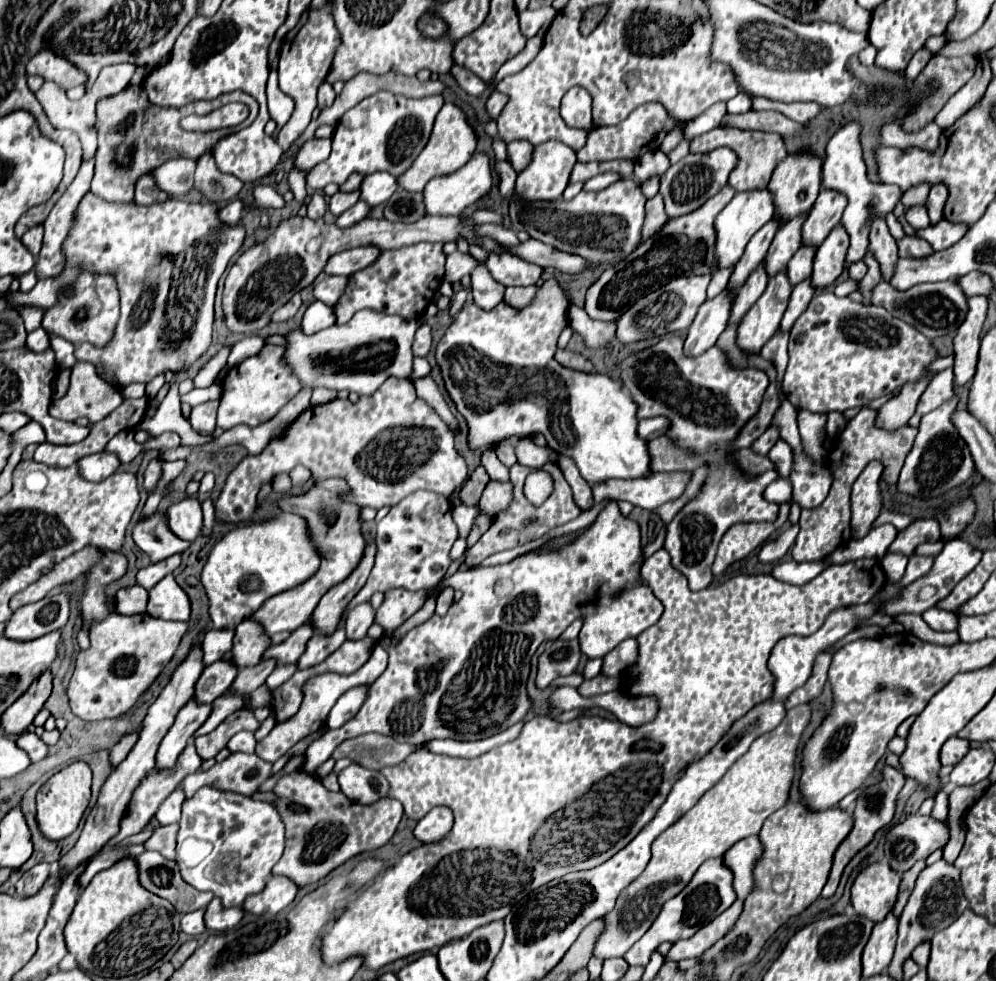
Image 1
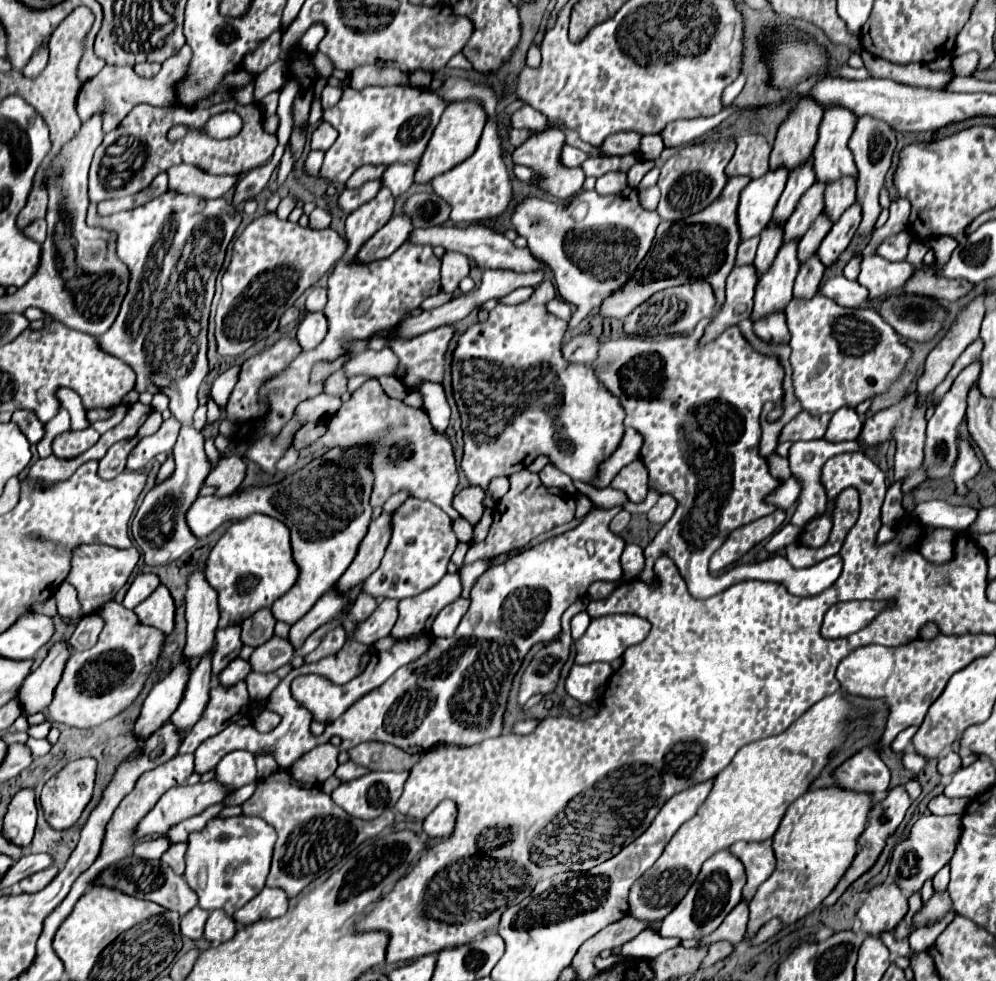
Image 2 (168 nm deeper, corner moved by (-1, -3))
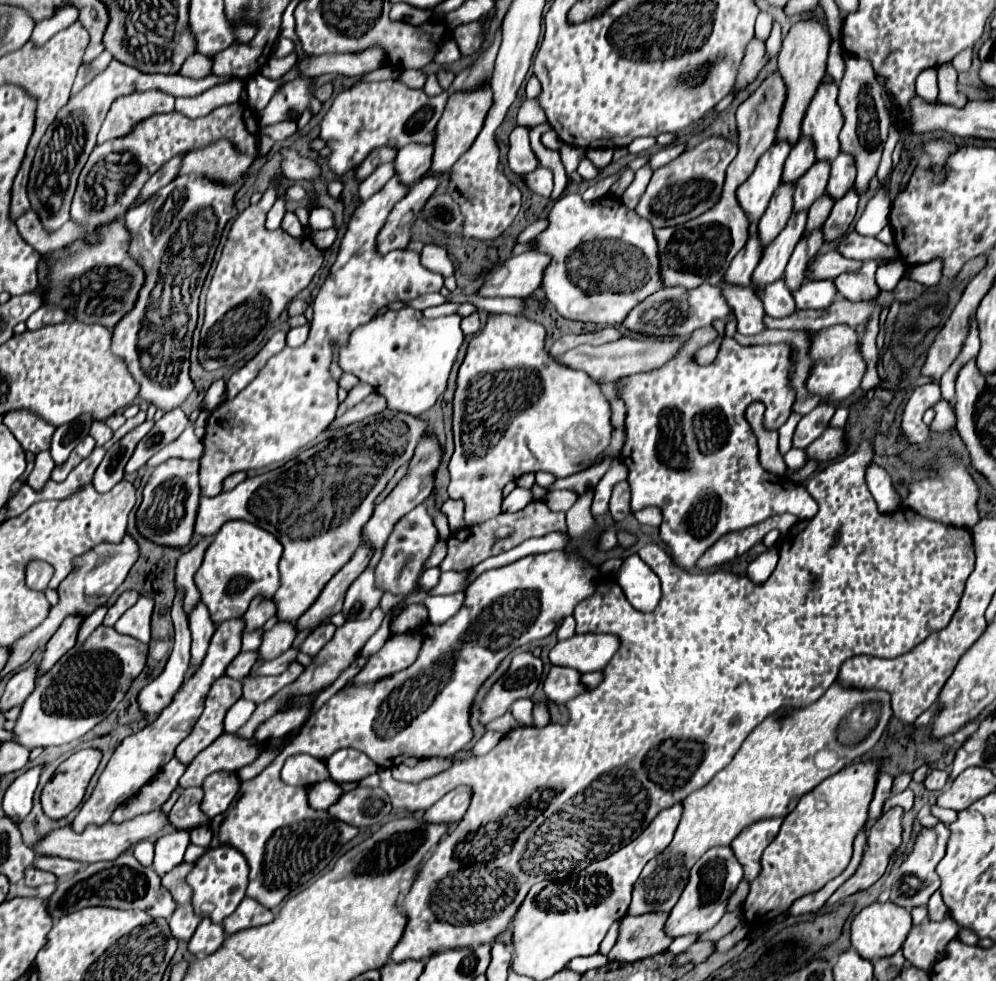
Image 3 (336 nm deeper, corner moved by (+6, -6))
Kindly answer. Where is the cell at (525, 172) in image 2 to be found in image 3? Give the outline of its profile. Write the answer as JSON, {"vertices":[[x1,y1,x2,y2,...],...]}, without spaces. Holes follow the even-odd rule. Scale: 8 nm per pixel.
{"vertices":[[537,167,535,171,531,171,529,175,521,175,521,179,525,181,525,185,529,187,529,191,541,195,541,197,549,197,551,189,553,189,553,175,549,169]]}

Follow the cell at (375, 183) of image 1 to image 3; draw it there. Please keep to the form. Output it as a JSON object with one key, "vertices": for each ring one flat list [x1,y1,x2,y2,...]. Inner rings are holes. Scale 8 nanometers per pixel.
{"vertices":[[407,145,407,147,403,147,397,153,397,159,393,161,395,175,401,177,403,185,415,183,417,179,421,179,429,171,431,155,433,155,431,145]]}

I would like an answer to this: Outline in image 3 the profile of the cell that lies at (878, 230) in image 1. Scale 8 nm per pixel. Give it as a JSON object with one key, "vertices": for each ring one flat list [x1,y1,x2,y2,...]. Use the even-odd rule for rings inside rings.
{"vertices":[[845,55,845,75,839,83,839,107,845,117,845,125,839,133,841,151,851,155,857,165,857,195,863,195,869,189,871,179,877,173,881,163,881,153,885,147,885,139,889,137,889,115,881,99,881,85,875,79,875,71,869,61,859,59,855,55]]}

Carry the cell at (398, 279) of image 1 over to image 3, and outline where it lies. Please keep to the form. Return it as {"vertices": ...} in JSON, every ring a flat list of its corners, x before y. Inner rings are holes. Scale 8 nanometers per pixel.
{"vertices":[[393,177,385,183,385,187,379,193,375,193,371,199,367,199,353,211,349,225,347,225,347,233,339,245,339,255,337,255,333,267,329,269,329,275,319,289,319,295,313,301,315,315,313,315,309,339,305,341,305,345,301,345,297,349,283,349,281,353,273,355,267,361,267,365,261,369,261,373,233,401,221,403,211,413,211,417,207,421,207,433,203,437,205,455,201,457,201,471,199,471,201,495,215,497,221,493,221,481,227,475,231,475,235,471,263,469,273,463,285,461,293,453,303,449,309,441,313,441,335,419,335,411,339,405,337,383,329,377,329,365,333,361,333,355,331,355,333,345,337,345,341,349,349,341,349,335,353,333,353,329,369,323,369,319,373,319,381,307,395,303,395,301,407,303,425,293,435,293,443,287,443,277,429,271,427,267,423,267,421,255,417,251,394,250,387,255,379,255,375,251,375,237,385,223,385,215,389,215,393,205,397,201,401,201,405,193,407,193,407,187,401,185,397,177]]}

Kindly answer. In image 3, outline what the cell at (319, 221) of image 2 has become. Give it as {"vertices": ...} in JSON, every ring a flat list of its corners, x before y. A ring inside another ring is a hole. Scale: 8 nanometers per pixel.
{"vertices":[[313,209,311,211,311,221,309,225,313,229,327,229,327,227,333,227,333,215,329,209]]}

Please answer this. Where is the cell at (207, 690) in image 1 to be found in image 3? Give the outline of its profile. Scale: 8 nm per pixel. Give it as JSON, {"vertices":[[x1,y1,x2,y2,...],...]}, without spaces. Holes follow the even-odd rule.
{"vertices":[[253,651,253,653,239,653,239,655,233,659,233,663,229,663,225,675,241,681,241,679,245,679,245,677,249,675,251,667,255,665,255,661,257,661,257,653,255,653,255,651]]}

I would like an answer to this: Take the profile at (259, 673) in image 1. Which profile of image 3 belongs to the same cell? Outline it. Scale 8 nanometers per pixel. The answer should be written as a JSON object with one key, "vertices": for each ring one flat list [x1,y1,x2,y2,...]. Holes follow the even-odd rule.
{"vertices":[[279,621,271,631,265,631,263,633,261,647,257,649,259,661,269,661,269,659,275,659,281,653,285,653,293,645,293,639,295,637,297,637,295,625,293,623]]}

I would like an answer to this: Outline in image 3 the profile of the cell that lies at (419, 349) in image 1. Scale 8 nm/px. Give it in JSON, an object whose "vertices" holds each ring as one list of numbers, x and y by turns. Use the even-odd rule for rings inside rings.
{"vertices":[[411,307,387,311,351,333,351,343,341,349,339,367,359,377,361,383,375,387,375,391,387,399,389,409,419,417,433,407,437,397,445,391,449,371,465,337,461,321,463,317,457,313,425,319,421,311]]}

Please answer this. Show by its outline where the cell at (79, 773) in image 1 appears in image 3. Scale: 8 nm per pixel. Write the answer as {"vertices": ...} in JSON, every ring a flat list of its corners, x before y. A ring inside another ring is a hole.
{"vertices":[[83,749,63,761,41,791,41,805,49,819,67,817,85,797,85,789,99,765,101,751]]}

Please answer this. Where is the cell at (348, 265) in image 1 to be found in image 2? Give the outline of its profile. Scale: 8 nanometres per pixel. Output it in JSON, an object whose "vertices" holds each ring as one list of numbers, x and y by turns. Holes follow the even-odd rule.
{"vertices":[[398,214,388,220,386,226,382,226,358,252,358,262,374,262,380,258,388,258,392,252,396,252,412,234,414,226,410,216]]}

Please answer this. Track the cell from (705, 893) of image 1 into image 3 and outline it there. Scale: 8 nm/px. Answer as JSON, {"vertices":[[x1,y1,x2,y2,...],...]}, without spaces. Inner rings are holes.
{"vertices":[[713,847,709,849,691,869,689,883,677,901,677,905,671,909,671,915,665,923,667,933,677,935,701,935,715,927,719,919,727,913,727,901,731,893,737,889,739,881,743,879,743,869,739,861,735,859,731,847]]}

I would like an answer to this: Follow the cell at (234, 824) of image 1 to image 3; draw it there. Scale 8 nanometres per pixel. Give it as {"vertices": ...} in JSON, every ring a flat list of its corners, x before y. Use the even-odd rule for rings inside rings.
{"vertices":[[219,845,215,849,207,849,193,865,191,873,187,875,187,883,193,889,191,903,199,917,209,917,213,923,223,923,227,915,243,901,247,885,249,885,249,863,235,851,233,845]]}

